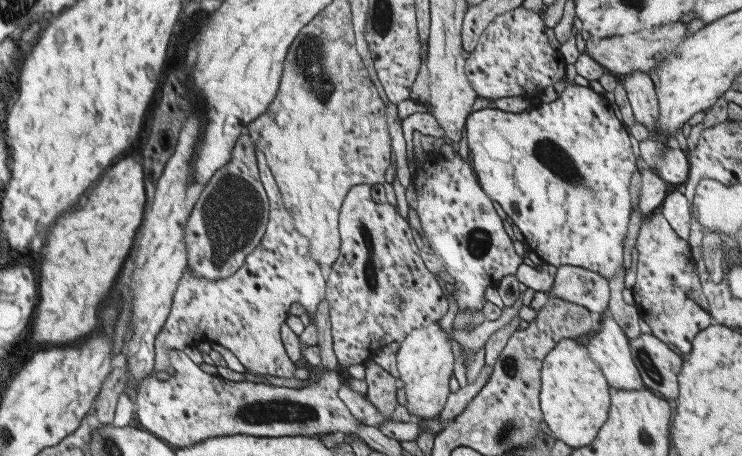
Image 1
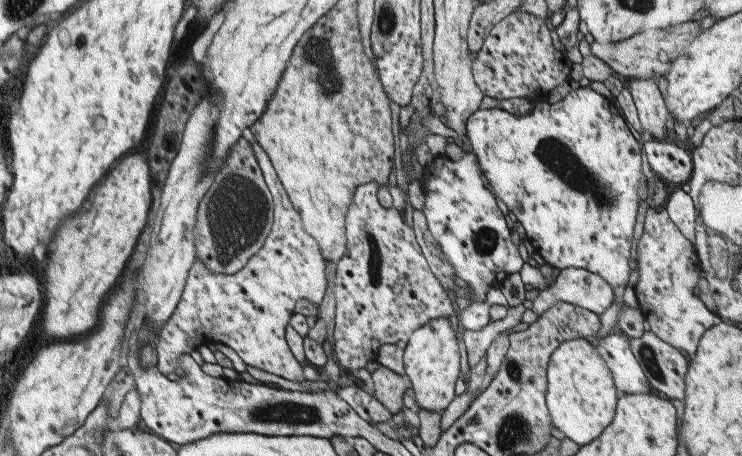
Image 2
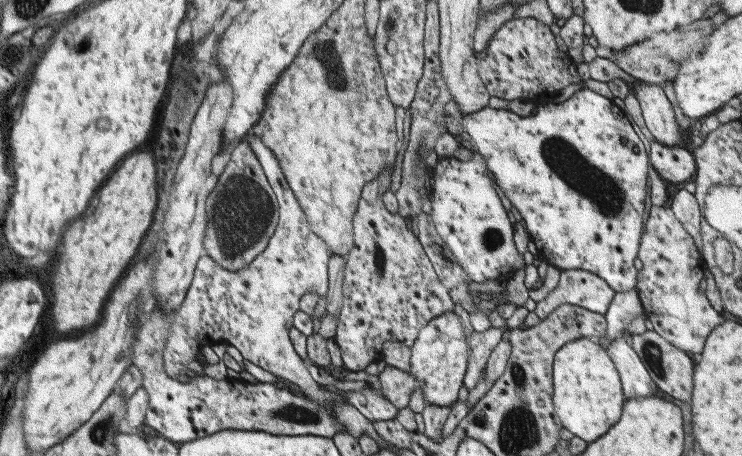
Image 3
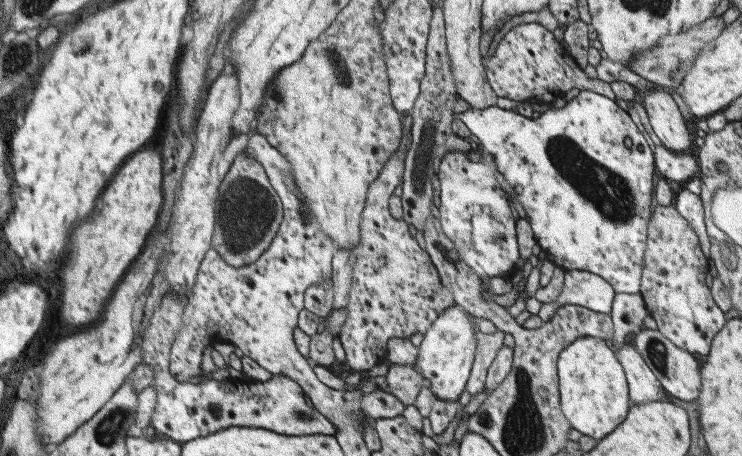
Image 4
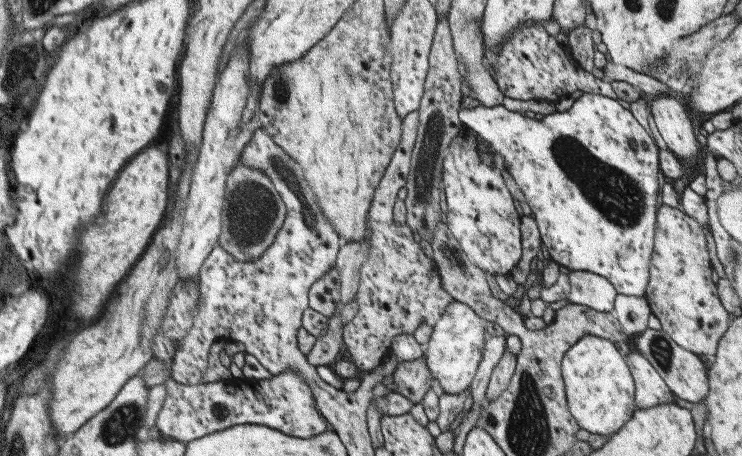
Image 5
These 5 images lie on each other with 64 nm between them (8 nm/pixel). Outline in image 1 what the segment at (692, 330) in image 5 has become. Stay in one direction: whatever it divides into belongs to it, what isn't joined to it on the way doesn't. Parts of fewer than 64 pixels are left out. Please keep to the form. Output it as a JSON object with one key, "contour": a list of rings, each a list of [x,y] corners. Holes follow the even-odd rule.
{"contour":[[[653,210],[649,216],[641,218],[643,224],[639,226],[639,234],[635,240],[637,260],[635,260],[635,284],[631,288],[635,306],[639,308],[641,320],[647,322],[651,328],[651,336],[659,338],[661,342],[673,344],[683,356],[691,352],[691,340],[713,324],[709,312],[701,310],[691,298],[685,298],[689,290],[689,282],[693,278],[695,266],[689,254],[689,246],[685,240],[677,238],[675,232],[665,222],[659,210]]]}

